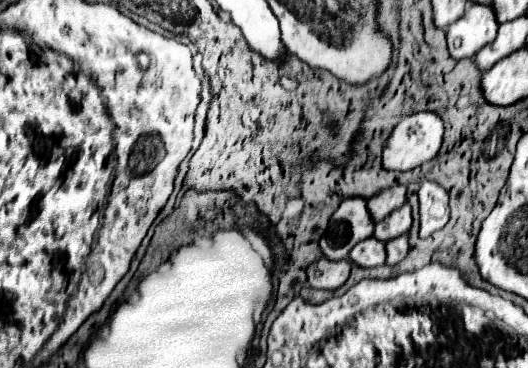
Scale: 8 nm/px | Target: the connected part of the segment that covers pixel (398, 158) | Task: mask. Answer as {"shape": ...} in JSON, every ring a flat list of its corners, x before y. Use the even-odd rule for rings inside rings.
{"shape":[[419,112,419,114,411,114,405,116,389,134,385,146,383,146,383,156,381,156,381,166,389,172,407,172,413,170,417,166,421,166,423,162,429,162,431,158,435,158,435,154,441,148,443,142,443,122,435,112]]}

